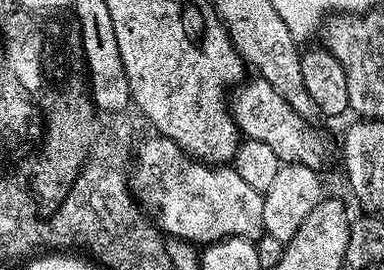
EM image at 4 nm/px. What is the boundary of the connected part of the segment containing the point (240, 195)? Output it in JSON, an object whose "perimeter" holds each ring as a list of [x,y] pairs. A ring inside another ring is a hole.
{"perimeter":[[[156,137],[153,143],[135,148],[130,186],[141,208],[165,236],[207,245],[220,239],[255,241],[265,234],[263,194],[246,185],[231,165],[209,165],[186,157],[173,139]]]}

